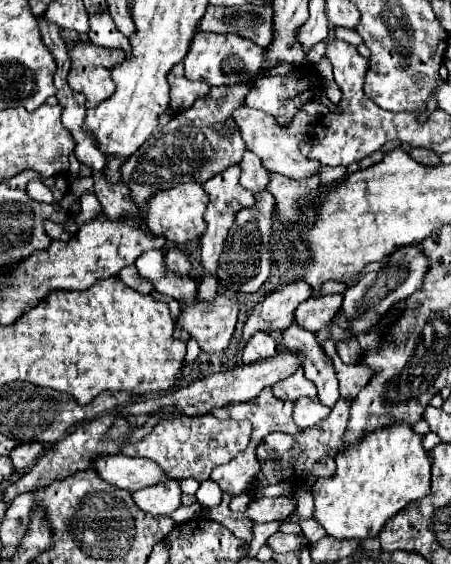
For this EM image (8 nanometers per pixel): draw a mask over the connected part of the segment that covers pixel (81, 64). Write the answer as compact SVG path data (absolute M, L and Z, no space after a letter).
M78 42L70 50L72 68L68 74L68 86L86 96L86 108L98 106L116 92L110 72L114 66L122 64L122 58L126 58L122 50L102 48L86 42Z

